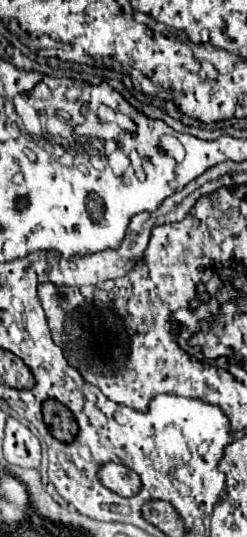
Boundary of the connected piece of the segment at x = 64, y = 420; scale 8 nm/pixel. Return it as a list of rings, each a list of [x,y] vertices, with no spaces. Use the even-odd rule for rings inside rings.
[[[55,399],[43,401],[43,419],[51,435],[63,443],[71,443],[79,431],[73,413]]]

